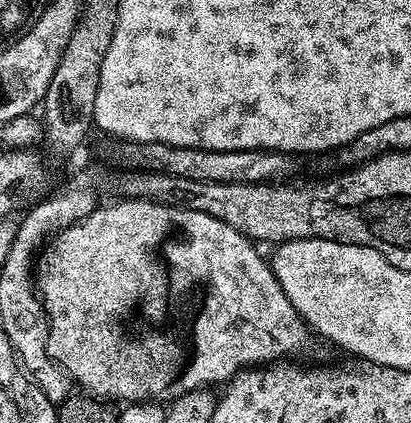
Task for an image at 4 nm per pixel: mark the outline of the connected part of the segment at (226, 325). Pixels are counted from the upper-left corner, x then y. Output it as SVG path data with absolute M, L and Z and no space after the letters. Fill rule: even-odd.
M123 197L118 201L119 203L110 203L107 207L95 206L90 215L80 219L73 227L59 230L40 255L40 298L49 323L49 353L65 367L67 374L85 394L103 401L126 399L124 401L127 404L179 399L181 395L197 387L213 388L214 383L229 384L239 371L294 357L305 345L307 323L298 314L292 301L288 301L267 256L265 259L257 251L259 248L248 236L240 234L233 225L226 224L216 216L183 205L170 206L152 199Z

